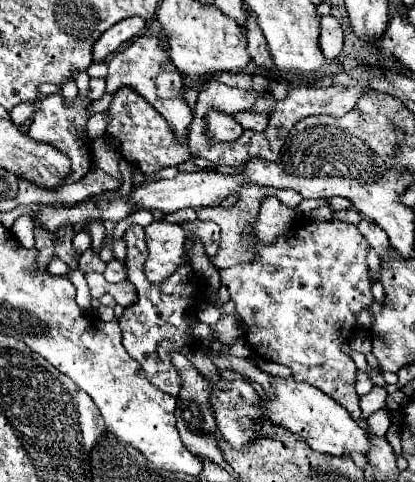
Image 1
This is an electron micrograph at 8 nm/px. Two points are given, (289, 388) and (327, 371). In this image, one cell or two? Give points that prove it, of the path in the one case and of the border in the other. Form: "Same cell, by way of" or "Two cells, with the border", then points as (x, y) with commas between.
Two cells, with the border (292, 377), (295, 380), (307, 381), (325, 392), (327, 396), (336, 400), (336, 403), (346, 408), (353, 420)

